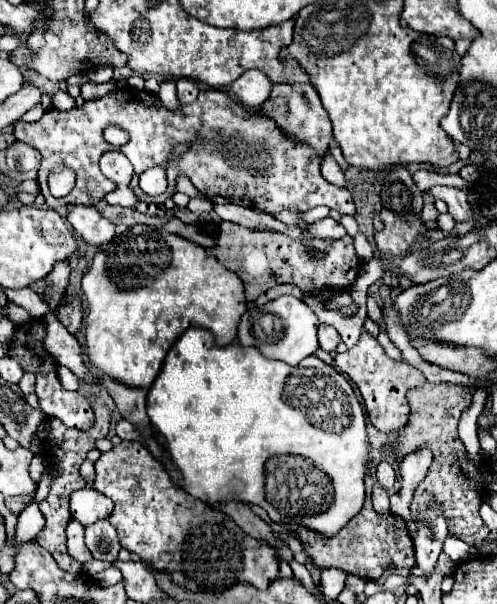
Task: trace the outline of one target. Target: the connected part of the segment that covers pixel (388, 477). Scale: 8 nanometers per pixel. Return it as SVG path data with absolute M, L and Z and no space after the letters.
M382 461L377 465L377 469L375 469L375 477L377 477L379 485L381 485L381 487L385 487L385 489L391 489L396 481L395 470L386 461Z

